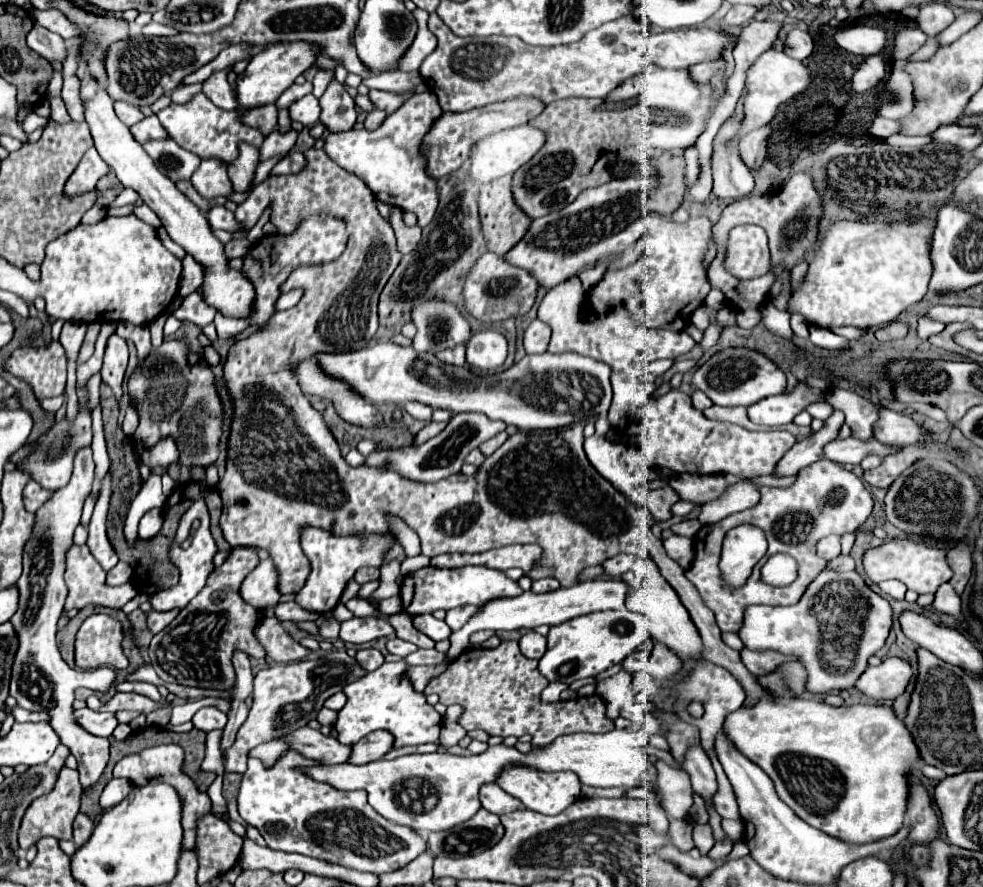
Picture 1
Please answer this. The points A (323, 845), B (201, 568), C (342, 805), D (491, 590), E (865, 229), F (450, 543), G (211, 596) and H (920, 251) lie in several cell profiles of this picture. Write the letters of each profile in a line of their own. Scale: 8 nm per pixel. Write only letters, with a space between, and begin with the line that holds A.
A C
B
D
E H
F
G

